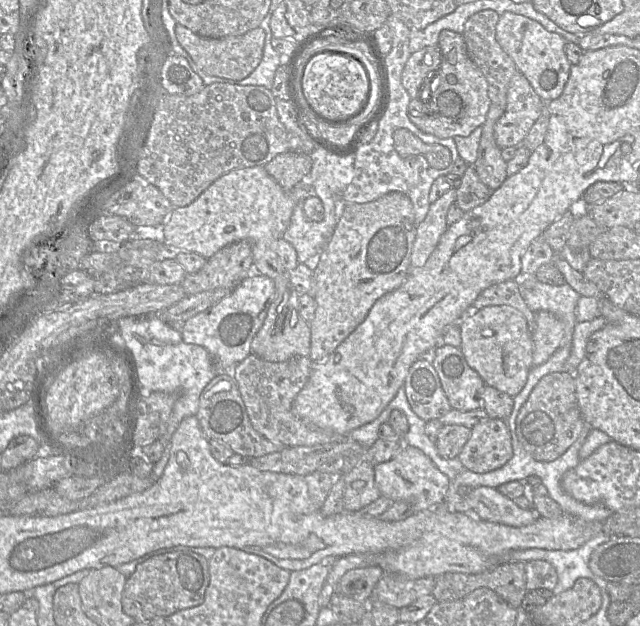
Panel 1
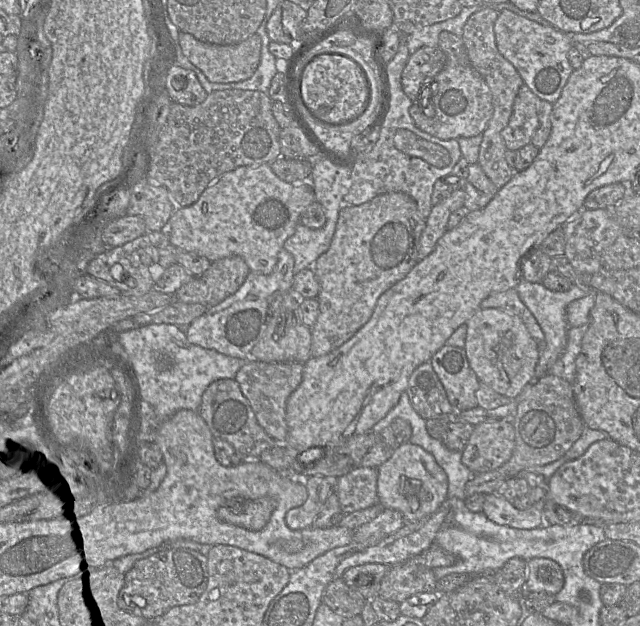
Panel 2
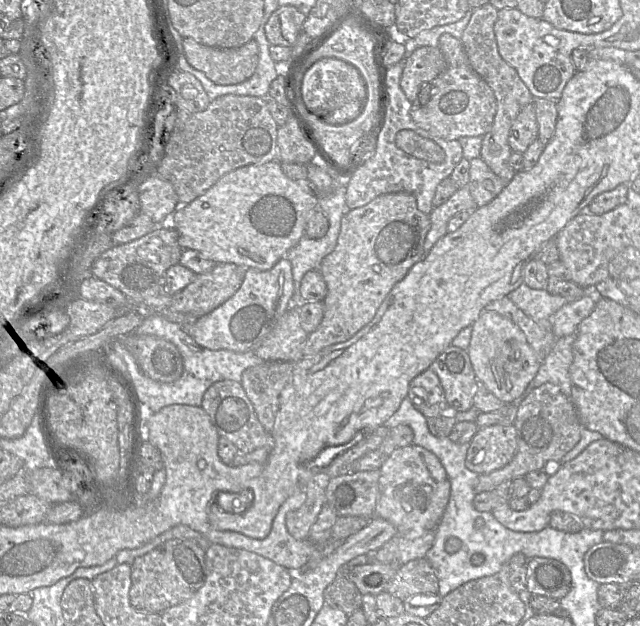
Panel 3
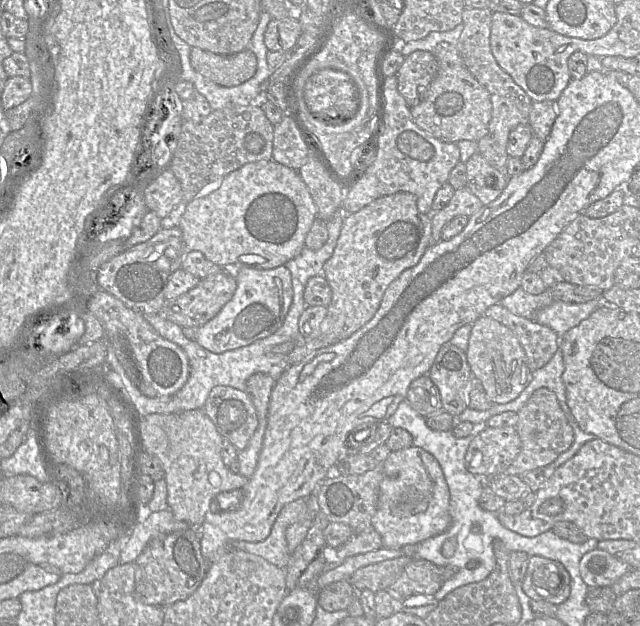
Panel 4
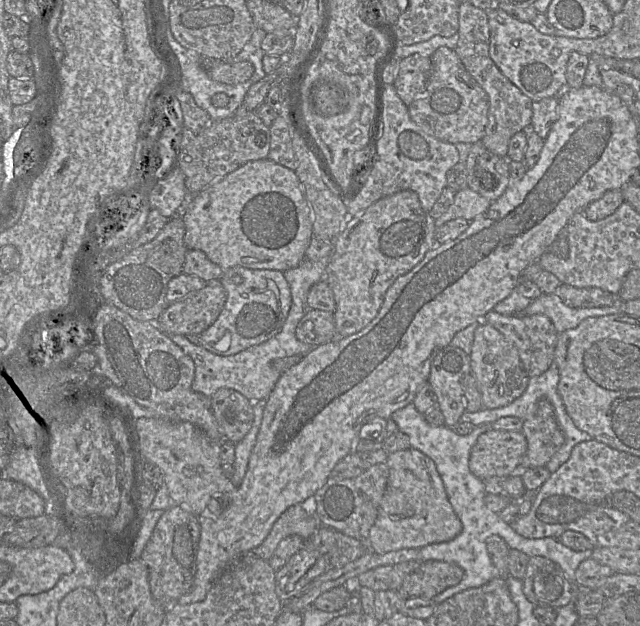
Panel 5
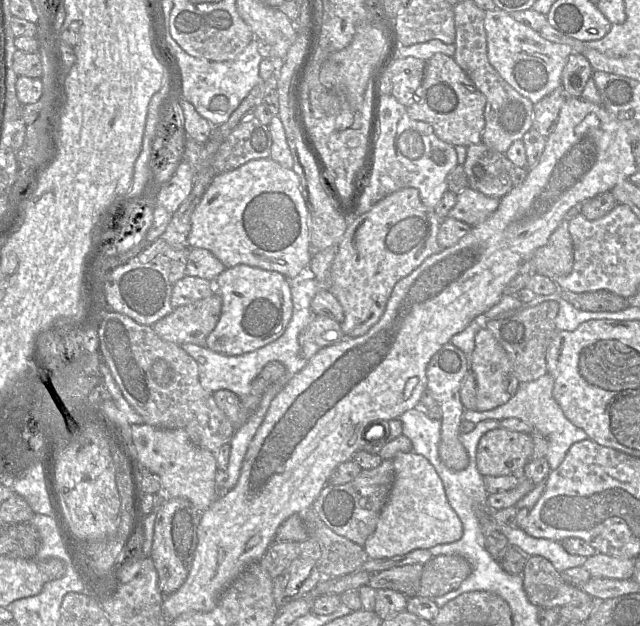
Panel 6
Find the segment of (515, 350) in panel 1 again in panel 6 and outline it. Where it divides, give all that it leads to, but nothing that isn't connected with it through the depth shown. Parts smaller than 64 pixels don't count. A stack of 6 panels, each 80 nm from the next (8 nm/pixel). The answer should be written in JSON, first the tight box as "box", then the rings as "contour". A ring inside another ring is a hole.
{"box":[471,327,521,411],"contour":[[[487,327],[481,328],[476,334],[475,347],[471,355],[471,371],[477,384],[477,411],[487,411],[505,404],[514,396],[521,384],[514,373],[509,356]]]}

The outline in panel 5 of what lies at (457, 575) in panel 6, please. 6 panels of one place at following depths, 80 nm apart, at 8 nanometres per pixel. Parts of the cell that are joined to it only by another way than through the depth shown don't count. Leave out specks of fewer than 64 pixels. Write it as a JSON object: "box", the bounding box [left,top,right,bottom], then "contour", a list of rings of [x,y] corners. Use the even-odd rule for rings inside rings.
{"box":[398,560,464,600],"contour":[[[428,560],[406,577],[398,594],[403,600],[409,598],[433,599],[445,589],[457,585],[463,578],[464,570],[455,563]]]}

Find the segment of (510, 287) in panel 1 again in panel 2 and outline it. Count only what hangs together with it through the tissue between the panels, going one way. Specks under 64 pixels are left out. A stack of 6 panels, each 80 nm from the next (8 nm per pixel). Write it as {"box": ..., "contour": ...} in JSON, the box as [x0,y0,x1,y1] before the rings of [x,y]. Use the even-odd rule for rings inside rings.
{"box":[480,288,544,346],"contour":[[[515,288],[491,294],[485,298],[480,309],[501,309],[508,313],[518,316],[526,326],[531,337],[542,346],[544,343],[544,334],[538,325],[535,317],[521,301]]]}

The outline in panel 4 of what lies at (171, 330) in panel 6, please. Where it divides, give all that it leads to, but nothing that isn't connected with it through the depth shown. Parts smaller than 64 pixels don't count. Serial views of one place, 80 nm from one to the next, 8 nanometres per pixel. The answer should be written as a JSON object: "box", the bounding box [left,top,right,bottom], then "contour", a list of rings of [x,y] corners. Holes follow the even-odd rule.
{"box":[162,270,237,328],"contour":[[[224,270],[200,279],[199,283],[181,296],[165,302],[162,314],[167,320],[181,327],[199,328],[214,318],[224,305],[229,302],[237,288],[236,279]]]}

